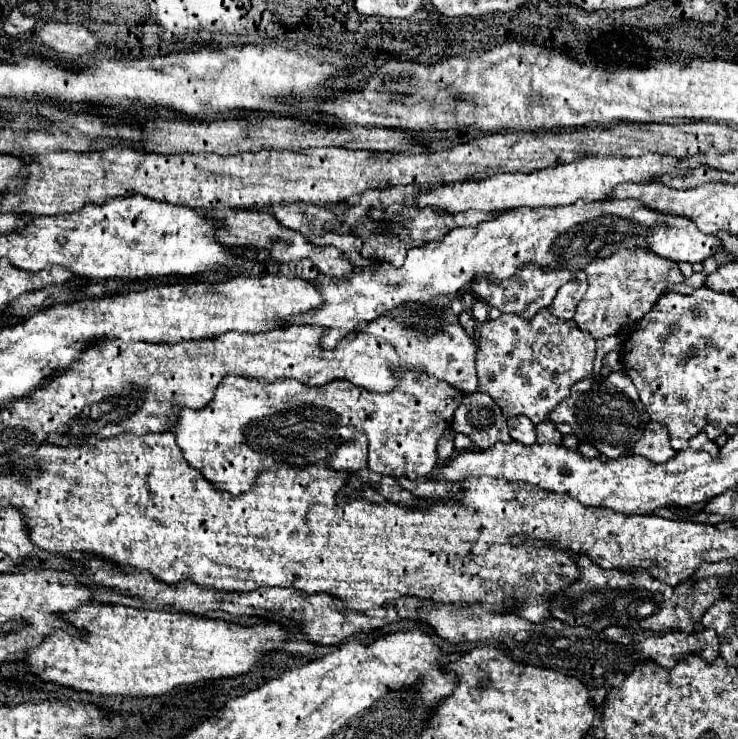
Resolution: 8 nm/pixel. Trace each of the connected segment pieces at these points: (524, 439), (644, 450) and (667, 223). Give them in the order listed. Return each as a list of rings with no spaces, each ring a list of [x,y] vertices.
[[[526,416],[508,418],[508,428],[510,428],[510,436],[512,436],[514,442],[520,442],[520,444],[526,444],[526,446],[536,442],[534,424]]]
[[[648,422],[642,438],[634,444],[632,454],[644,456],[646,460],[650,460],[654,464],[662,464],[668,458],[672,458],[676,454],[676,450],[670,446],[666,426],[662,422]]]
[[[606,198],[606,202],[584,202],[576,200],[574,204],[568,206],[546,206],[546,208],[510,208],[506,212],[500,212],[492,220],[484,220],[478,226],[470,228],[452,228],[442,240],[438,242],[426,242],[422,246],[410,248],[406,252],[406,260],[402,266],[392,266],[390,262],[380,262],[366,266],[358,270],[350,278],[334,278],[332,282],[314,282],[316,290],[322,296],[322,306],[308,310],[304,314],[298,314],[290,318],[290,322],[282,326],[292,326],[292,324],[318,324],[326,332],[322,334],[318,346],[324,350],[330,350],[336,346],[348,332],[352,332],[356,326],[364,326],[372,322],[378,316],[388,314],[390,310],[396,310],[398,306],[404,306],[408,302],[428,302],[430,298],[436,296],[456,296],[462,288],[470,286],[470,280],[478,274],[486,274],[494,278],[496,282],[502,282],[510,278],[520,266],[524,264],[538,264],[538,266],[562,266],[566,270],[584,270],[594,258],[606,258],[614,254],[614,250],[620,248],[646,248],[662,258],[670,258],[674,262],[704,262],[706,258],[714,256],[718,250],[722,250],[722,242],[714,234],[702,234],[694,222],[686,216],[676,216],[676,214],[662,214],[656,210],[646,208],[638,200],[616,200],[616,198]]]

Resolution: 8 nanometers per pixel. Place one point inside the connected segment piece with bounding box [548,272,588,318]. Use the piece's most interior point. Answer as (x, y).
(568, 296)

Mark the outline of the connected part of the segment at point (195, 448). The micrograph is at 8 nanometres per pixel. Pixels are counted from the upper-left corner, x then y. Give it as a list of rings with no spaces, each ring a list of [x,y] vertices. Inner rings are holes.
[[[402,368],[400,384],[388,392],[370,392],[362,386],[354,386],[350,382],[332,380],[324,386],[308,386],[298,382],[296,378],[280,378],[278,382],[266,384],[258,378],[234,376],[228,374],[216,388],[216,394],[208,406],[202,410],[182,410],[178,426],[174,434],[178,436],[178,446],[186,458],[186,462],[198,470],[208,482],[216,484],[218,490],[226,490],[230,494],[242,494],[250,490],[258,470],[270,470],[270,466],[306,466],[316,460],[326,460],[332,450],[336,450],[338,442],[354,436],[356,432],[366,434],[370,460],[368,468],[378,474],[406,476],[408,480],[426,478],[436,466],[436,442],[444,434],[446,428],[452,426],[454,410],[458,402],[462,402],[462,392],[454,390],[450,384],[438,380],[428,374],[418,374]],[[298,410],[322,410],[326,414],[326,434],[322,434],[322,442],[318,442],[318,450],[302,450],[302,458],[298,458],[298,438],[294,438],[294,430],[290,430],[290,418],[298,414]]]

